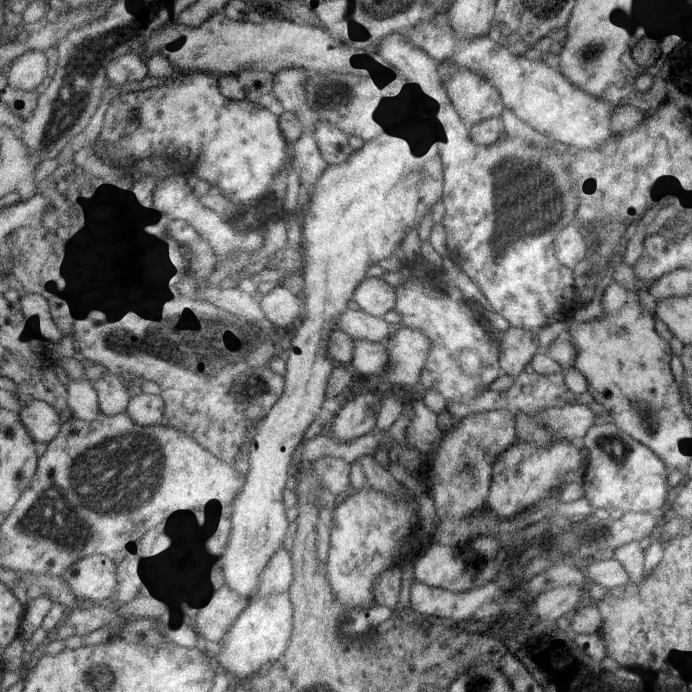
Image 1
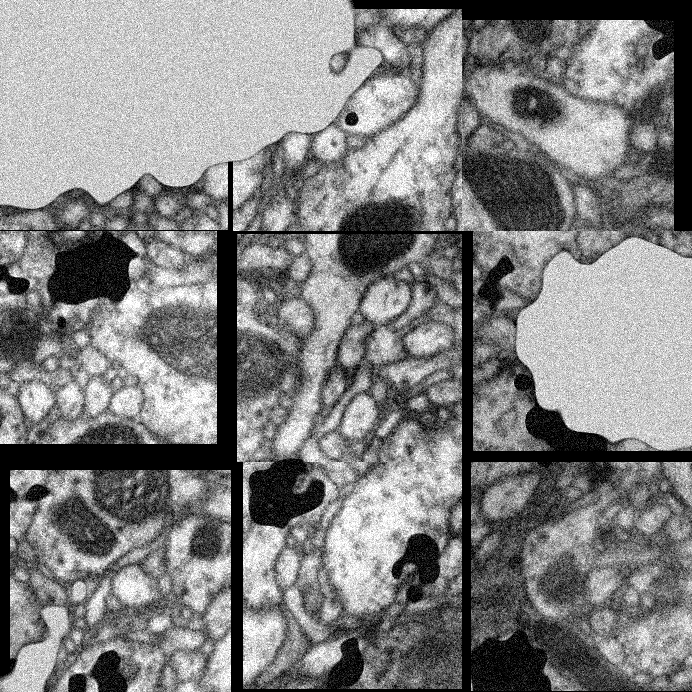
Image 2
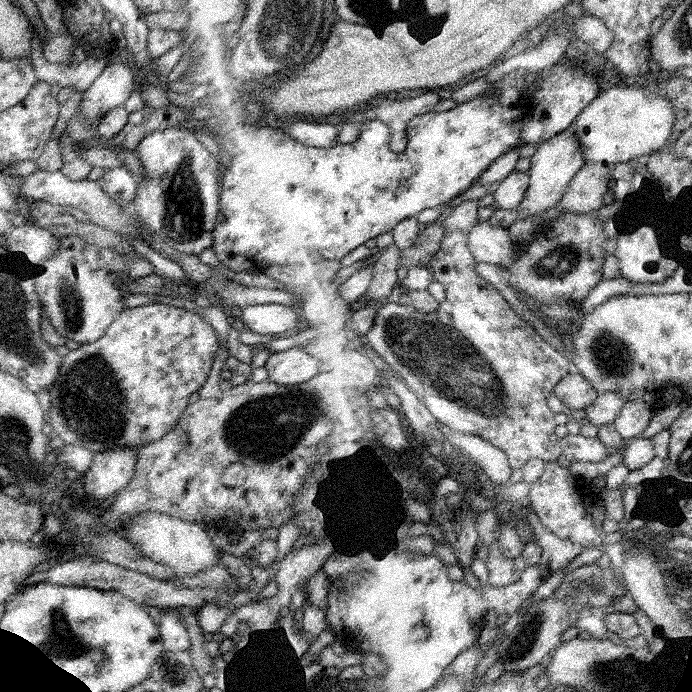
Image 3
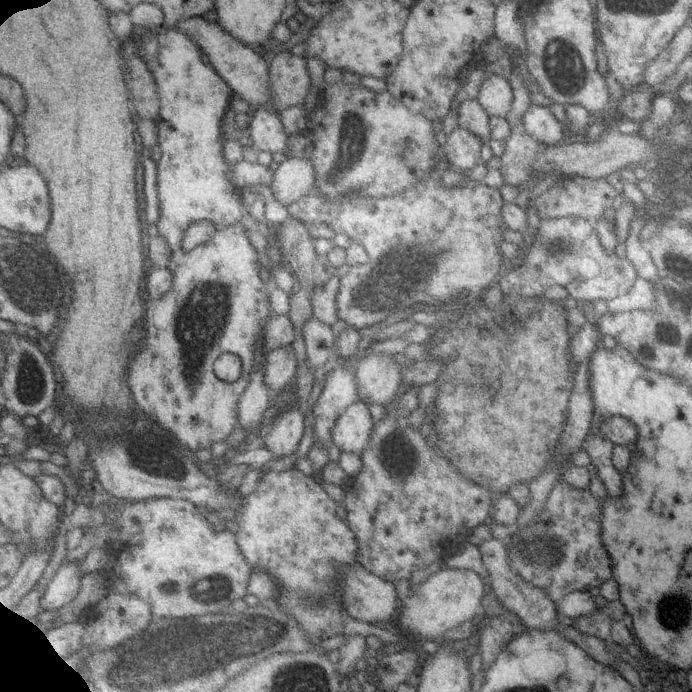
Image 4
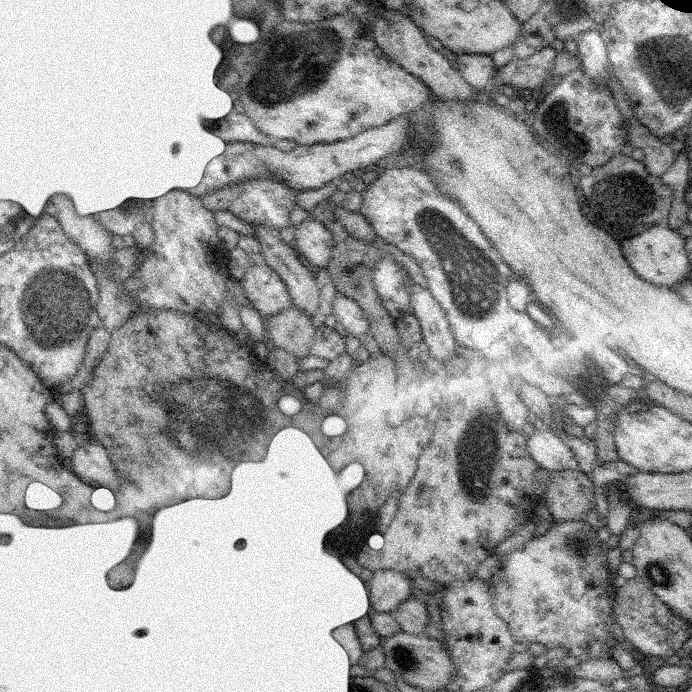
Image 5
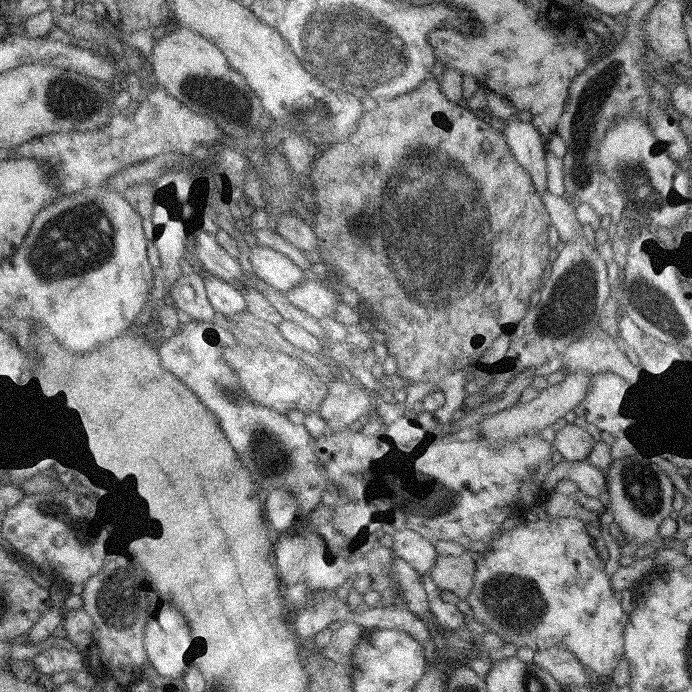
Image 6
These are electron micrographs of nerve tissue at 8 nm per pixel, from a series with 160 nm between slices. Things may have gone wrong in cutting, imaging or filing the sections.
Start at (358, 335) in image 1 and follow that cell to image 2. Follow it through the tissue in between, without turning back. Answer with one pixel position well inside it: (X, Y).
(385, 346)

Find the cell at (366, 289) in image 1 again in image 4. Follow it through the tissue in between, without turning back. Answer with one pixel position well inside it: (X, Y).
(351, 433)

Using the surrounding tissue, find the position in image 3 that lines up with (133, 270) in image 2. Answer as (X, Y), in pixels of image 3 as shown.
(496, 485)

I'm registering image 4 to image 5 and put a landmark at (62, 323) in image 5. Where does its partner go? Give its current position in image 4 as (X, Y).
(549, 538)

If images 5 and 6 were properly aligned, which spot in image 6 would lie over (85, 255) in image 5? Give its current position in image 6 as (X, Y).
(289, 65)

